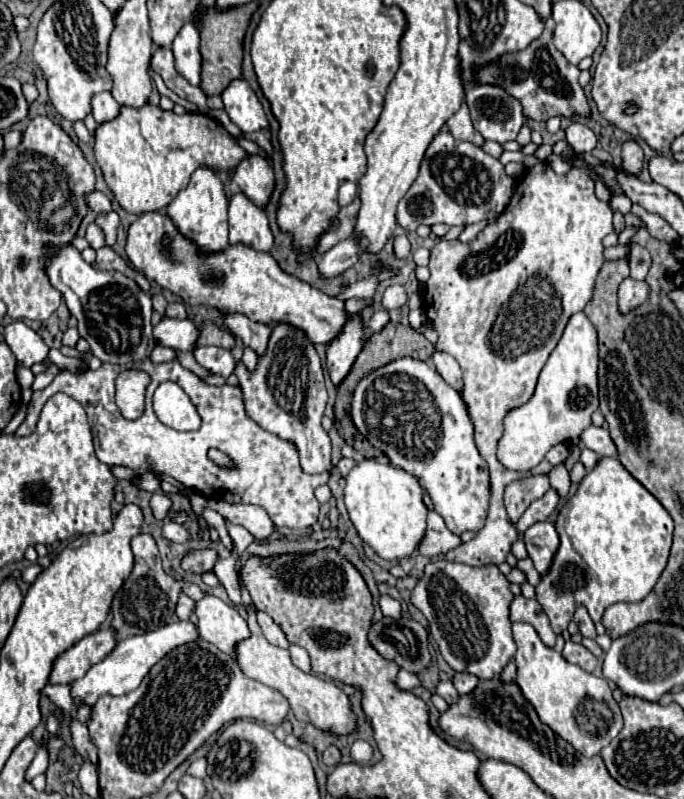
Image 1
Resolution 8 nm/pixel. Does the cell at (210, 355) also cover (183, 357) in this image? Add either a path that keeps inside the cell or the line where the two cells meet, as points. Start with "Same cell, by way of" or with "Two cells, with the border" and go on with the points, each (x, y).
Two cells, with the border (192, 351), (192, 354), (194, 354), (194, 358), (196, 358), (196, 362), (198, 362), (200, 366), (211, 371), (212, 374)

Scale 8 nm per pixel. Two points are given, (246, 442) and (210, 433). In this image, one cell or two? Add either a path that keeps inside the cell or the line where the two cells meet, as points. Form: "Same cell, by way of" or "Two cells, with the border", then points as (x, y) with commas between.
Same cell, by way of (230, 430)

